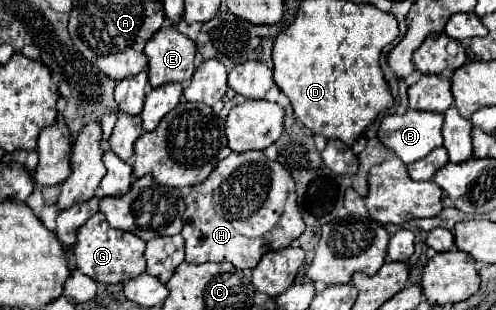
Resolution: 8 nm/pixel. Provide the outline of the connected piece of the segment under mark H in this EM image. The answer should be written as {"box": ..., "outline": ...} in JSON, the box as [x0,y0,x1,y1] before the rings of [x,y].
{"box":[183,151,305,269],"outline":[[[245,151],[245,153],[231,153],[215,171],[207,177],[205,183],[191,187],[189,195],[185,197],[185,213],[183,213],[183,239],[185,239],[185,261],[187,263],[205,263],[205,261],[229,261],[237,269],[253,269],[261,255],[267,251],[277,251],[289,247],[293,239],[297,239],[305,231],[303,217],[297,209],[295,201],[295,183],[287,169],[267,159],[261,151]]]}

